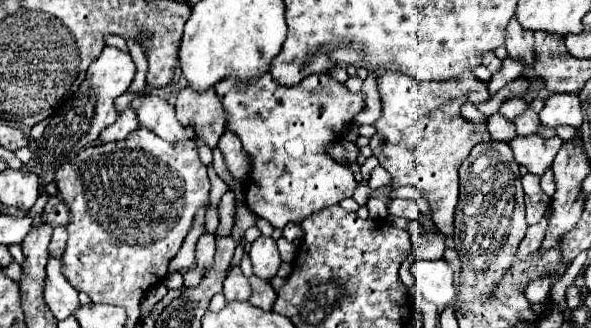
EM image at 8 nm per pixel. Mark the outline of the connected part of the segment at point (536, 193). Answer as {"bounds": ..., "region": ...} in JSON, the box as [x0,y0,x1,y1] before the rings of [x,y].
{"bounds":[522,173,550,225],"region":[[[526,173],[522,177],[524,193],[526,193],[526,221],[528,225],[538,223],[540,217],[544,217],[546,207],[550,205],[550,197],[540,187],[540,177]]]}

